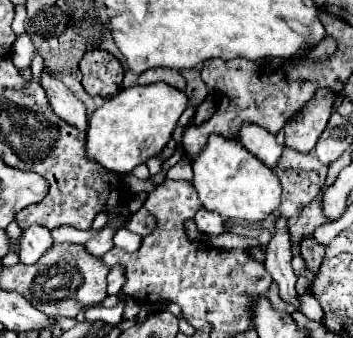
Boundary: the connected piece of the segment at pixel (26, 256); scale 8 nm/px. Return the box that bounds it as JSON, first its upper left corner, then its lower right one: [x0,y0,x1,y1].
[19,225,53,265]

